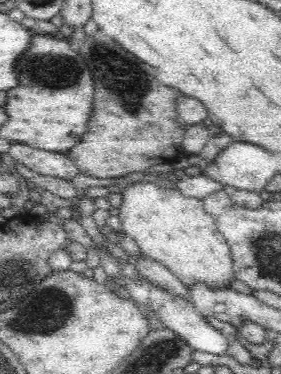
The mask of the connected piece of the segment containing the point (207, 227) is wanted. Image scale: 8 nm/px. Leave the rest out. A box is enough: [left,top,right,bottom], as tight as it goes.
[119,180,233,288]

